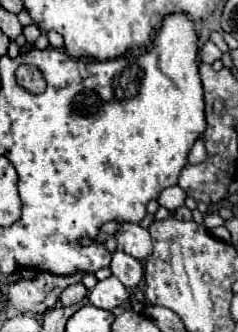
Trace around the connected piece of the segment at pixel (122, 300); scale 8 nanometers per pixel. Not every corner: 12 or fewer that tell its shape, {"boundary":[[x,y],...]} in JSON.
{"boundary":[[116,277],[98,281],[88,295],[100,309],[126,305],[128,289]]}

